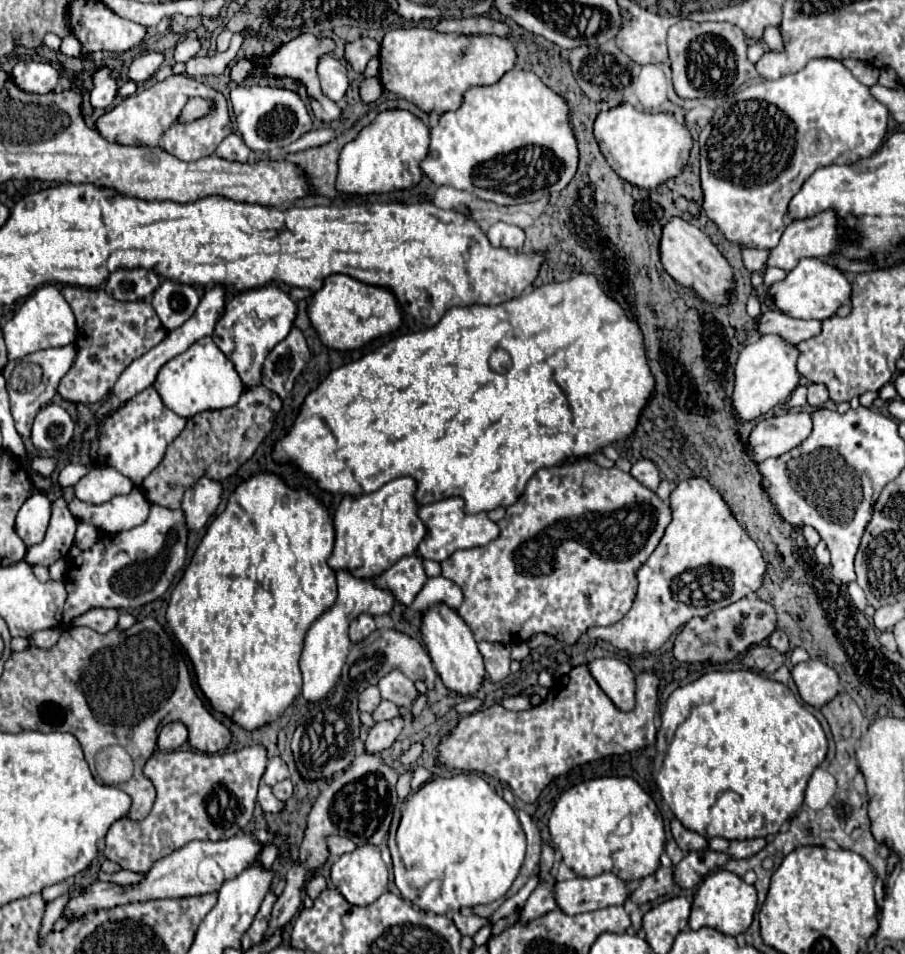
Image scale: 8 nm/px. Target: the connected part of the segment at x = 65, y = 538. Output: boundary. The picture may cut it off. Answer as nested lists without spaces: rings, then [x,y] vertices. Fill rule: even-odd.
[[[57,499],[53,503],[53,515],[51,515],[49,529],[47,529],[43,543],[29,547],[25,561],[29,565],[47,565],[49,567],[55,561],[65,559],[75,541],[75,531],[77,531],[77,519],[67,509],[67,501]]]

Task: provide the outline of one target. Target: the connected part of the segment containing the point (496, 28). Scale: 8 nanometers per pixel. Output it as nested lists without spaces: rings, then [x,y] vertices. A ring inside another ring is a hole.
[[[485,15],[471,17],[471,19],[439,19],[439,23],[433,27],[437,33],[463,33],[463,35],[479,35],[479,33],[491,33],[505,37],[509,33],[509,27],[505,23],[493,21]]]

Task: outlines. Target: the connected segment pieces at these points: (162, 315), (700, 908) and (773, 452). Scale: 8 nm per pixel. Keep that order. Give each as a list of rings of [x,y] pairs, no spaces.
[[[165,279],[153,293],[151,301],[165,329],[181,327],[197,309],[197,291],[191,285],[183,285],[173,279]]]
[[[717,871],[703,879],[695,893],[695,901],[691,905],[691,917],[689,927],[693,931],[701,927],[713,927],[725,935],[739,935],[747,931],[747,927],[753,921],[757,907],[757,891],[753,885],[747,885],[739,875],[731,871]]]
[[[791,411],[769,417],[755,425],[749,435],[749,447],[755,455],[755,461],[779,457],[805,441],[811,435],[811,429],[811,415],[807,411]]]

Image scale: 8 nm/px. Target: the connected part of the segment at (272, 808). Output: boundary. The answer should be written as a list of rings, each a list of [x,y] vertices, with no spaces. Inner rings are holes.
[[[265,783],[259,785],[259,795],[257,795],[257,803],[263,807],[265,813],[279,813],[285,809],[285,803],[279,801],[273,793],[271,787],[267,787]]]

